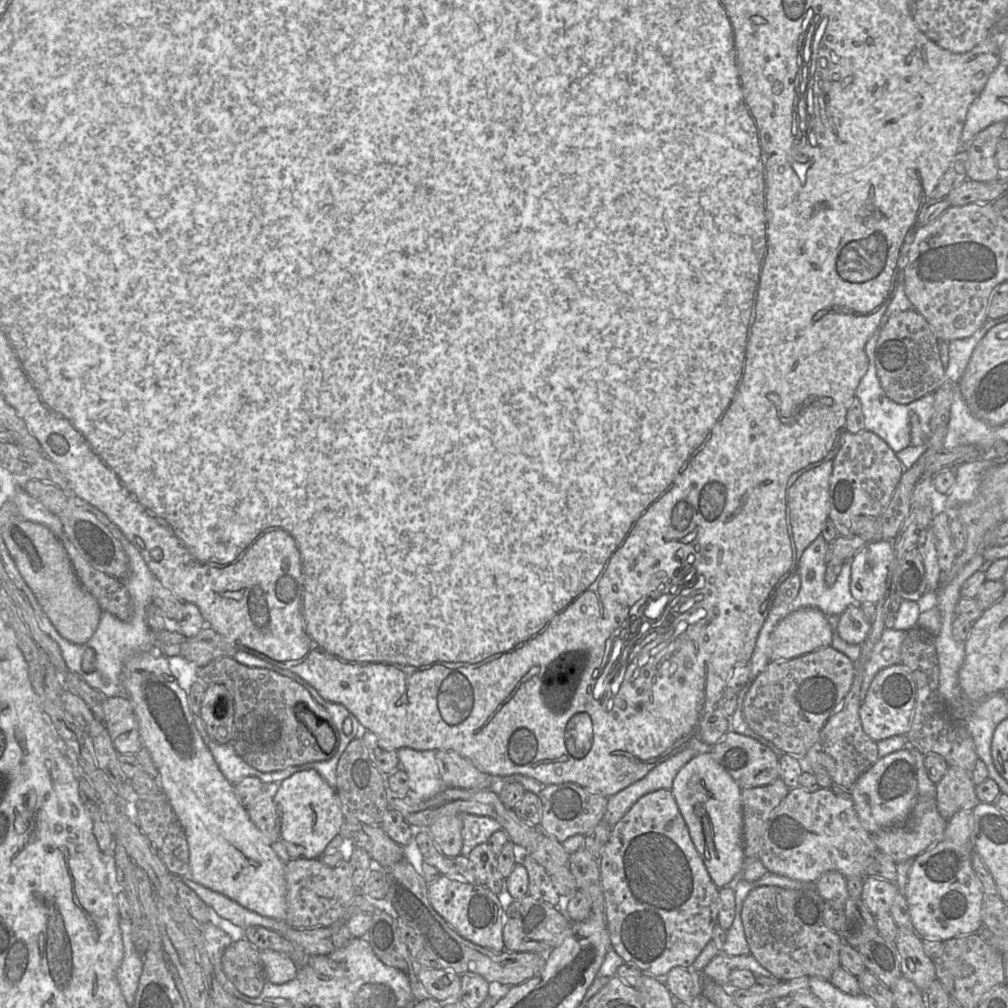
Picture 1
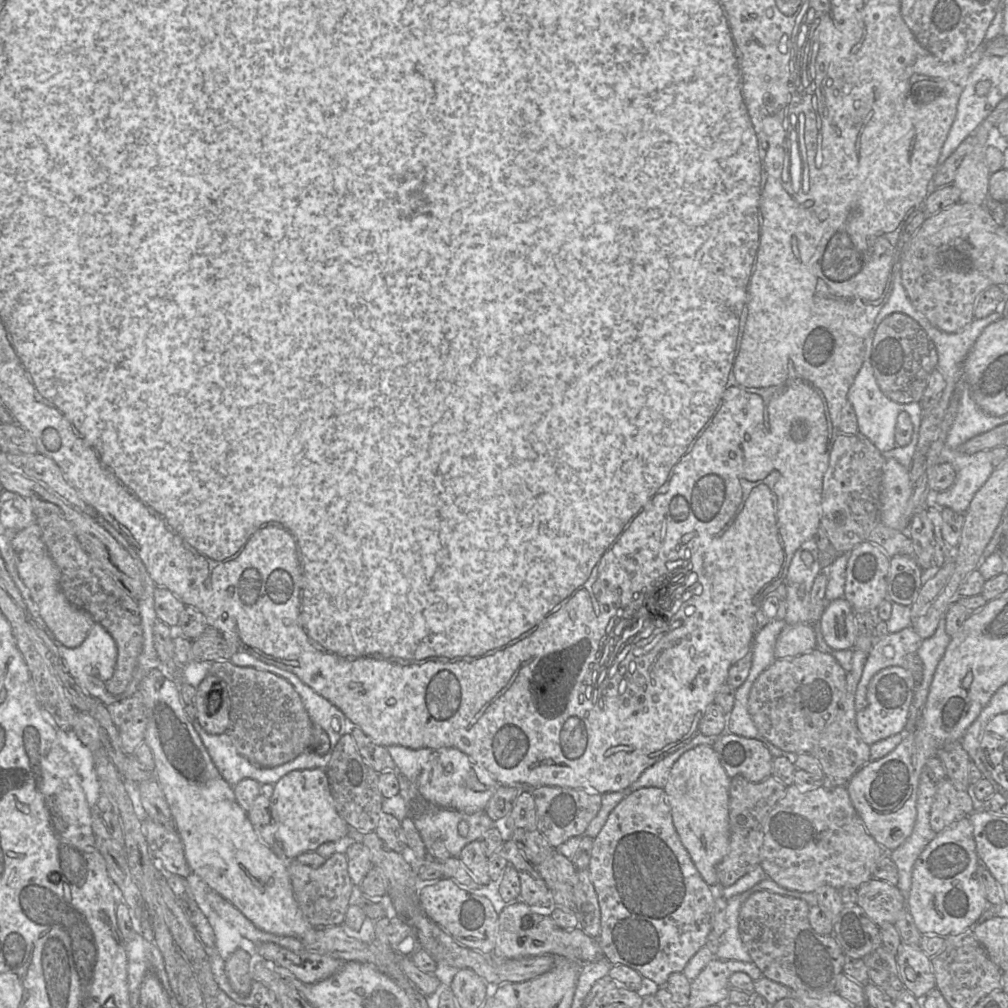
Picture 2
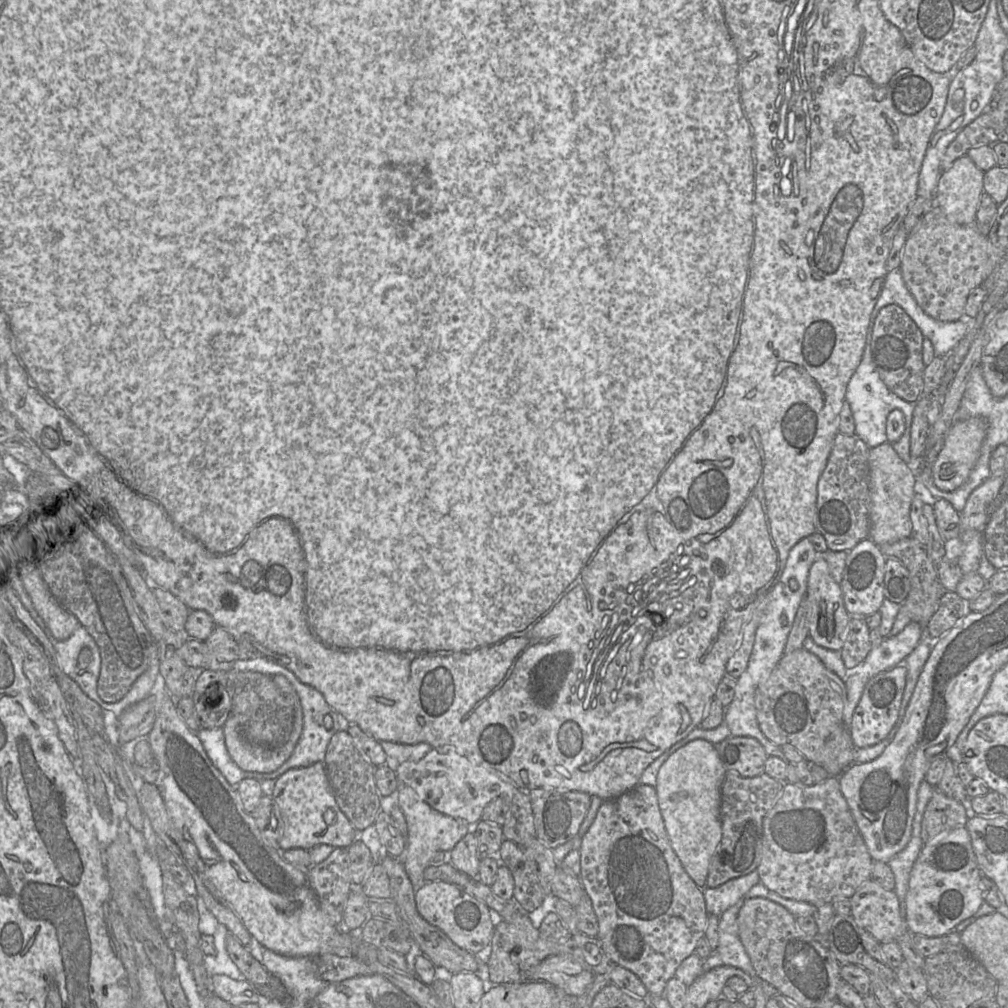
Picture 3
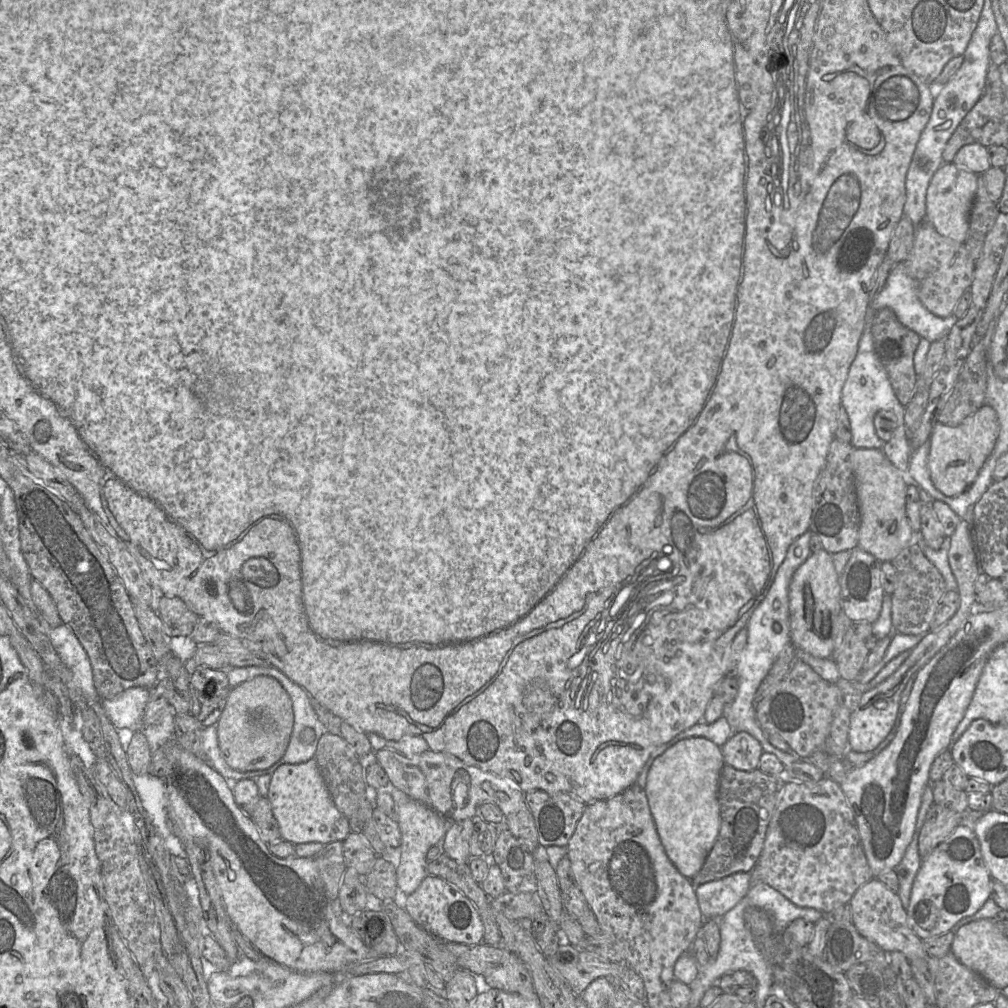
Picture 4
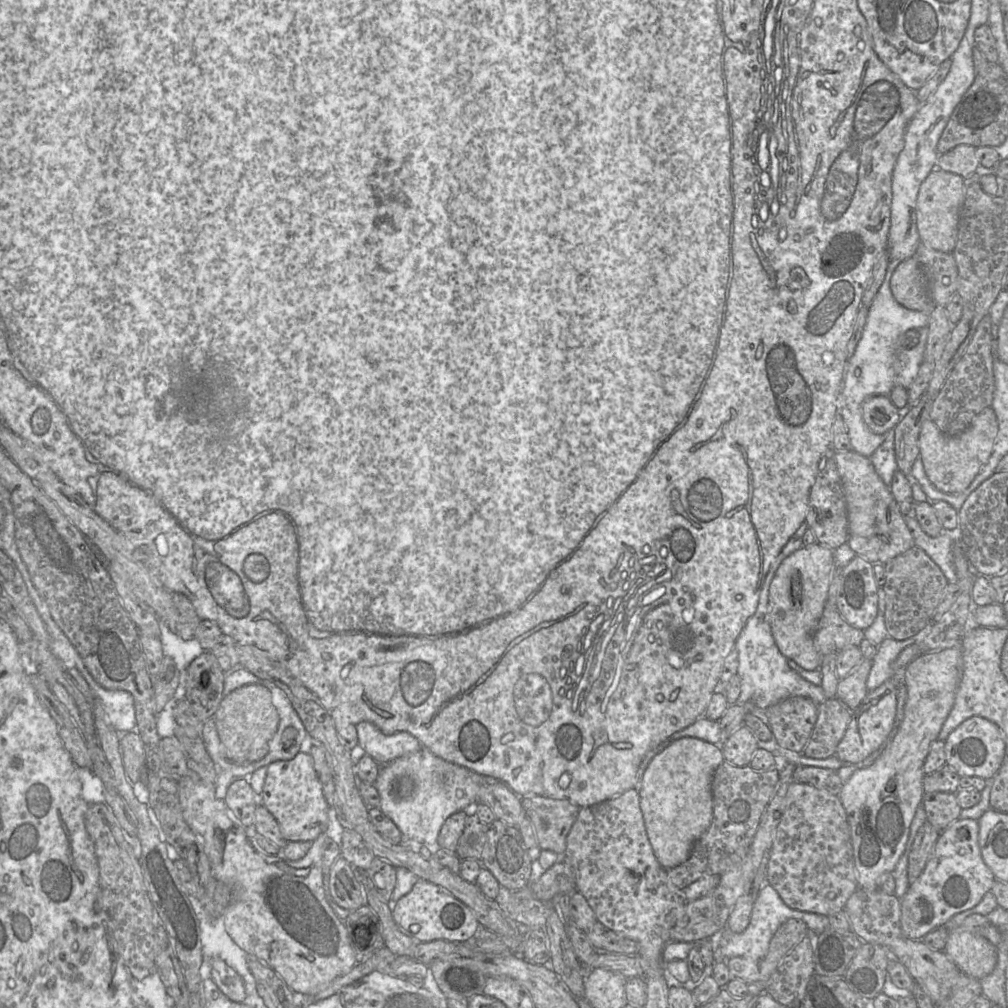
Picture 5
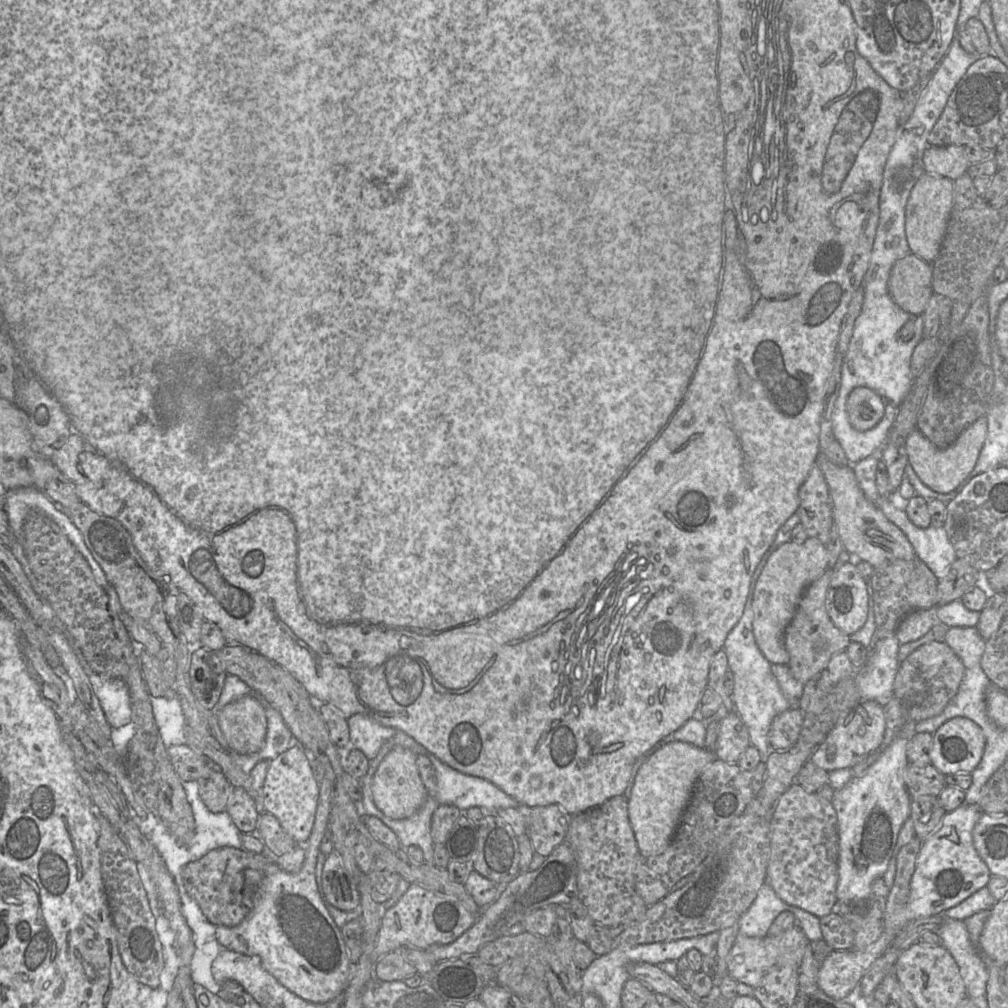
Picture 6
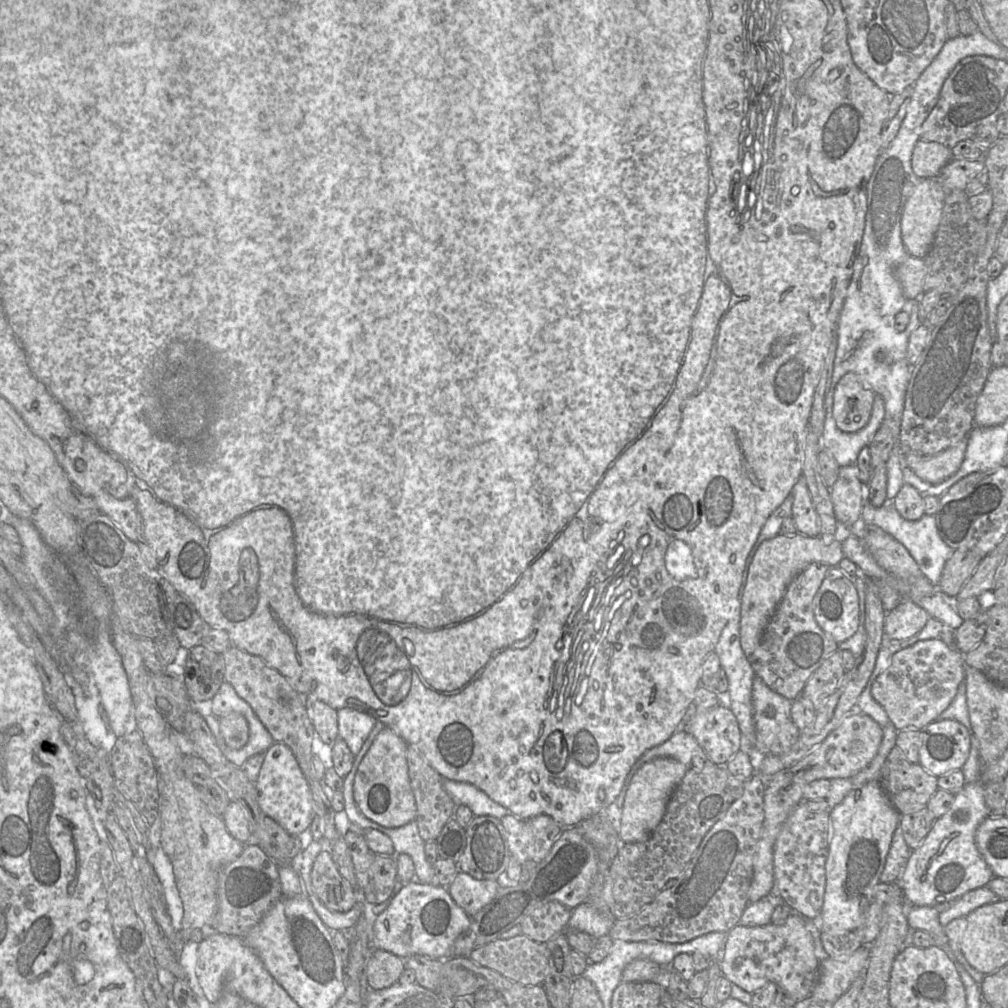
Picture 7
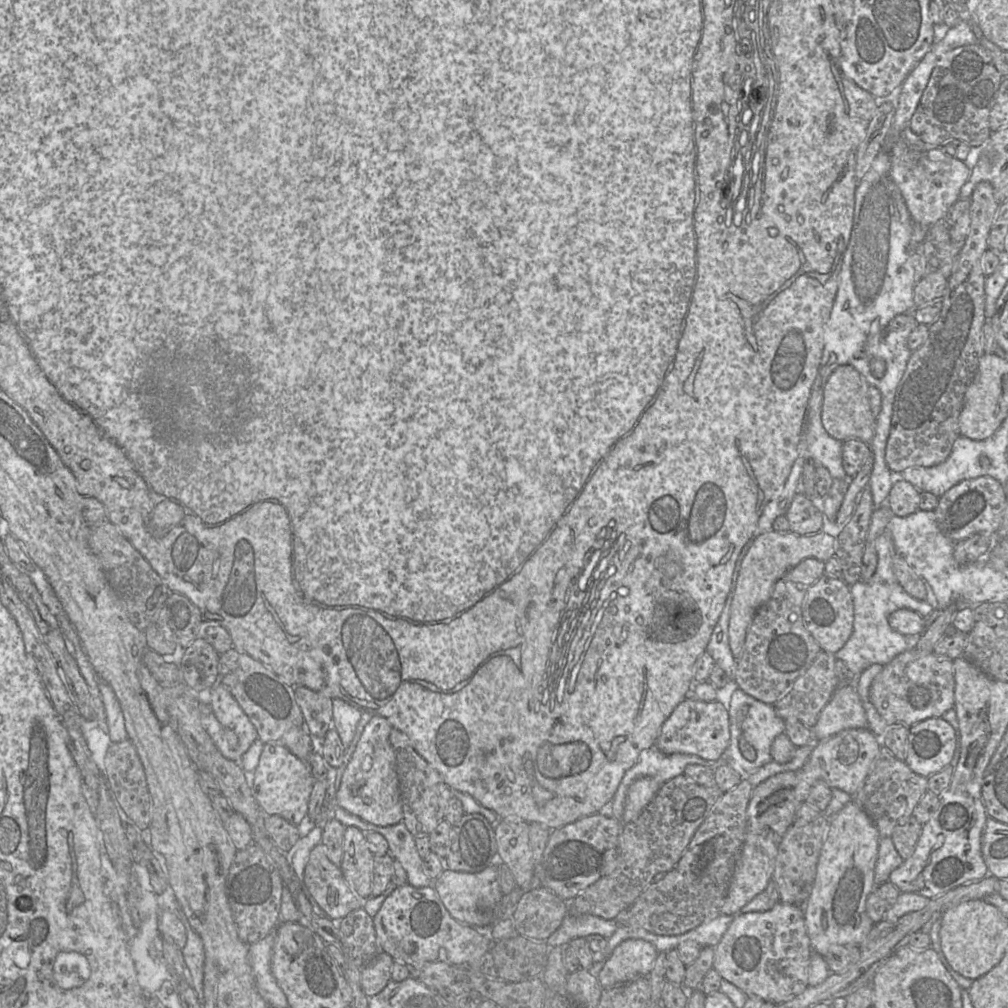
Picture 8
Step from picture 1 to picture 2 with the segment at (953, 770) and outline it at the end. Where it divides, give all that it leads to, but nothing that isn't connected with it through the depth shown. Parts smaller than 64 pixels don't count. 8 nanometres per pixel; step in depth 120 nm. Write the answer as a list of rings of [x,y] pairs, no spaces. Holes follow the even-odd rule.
[[[947,778],[935,785],[929,817],[930,827],[935,834],[969,817],[973,811],[973,800],[968,791],[957,790]]]

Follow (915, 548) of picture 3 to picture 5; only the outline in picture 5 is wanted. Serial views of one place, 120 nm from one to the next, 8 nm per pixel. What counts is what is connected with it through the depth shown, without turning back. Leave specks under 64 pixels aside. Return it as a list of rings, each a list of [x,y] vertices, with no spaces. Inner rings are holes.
[[[915,546],[886,562],[884,568],[885,627],[888,637],[895,640],[915,637],[932,622],[948,581],[931,558]]]

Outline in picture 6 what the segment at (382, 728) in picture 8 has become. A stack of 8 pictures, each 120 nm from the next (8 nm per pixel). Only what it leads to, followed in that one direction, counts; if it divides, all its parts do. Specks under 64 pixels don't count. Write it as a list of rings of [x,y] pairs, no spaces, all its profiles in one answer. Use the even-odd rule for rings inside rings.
[[[394,747],[378,765],[373,776],[372,795],[375,806],[388,818],[406,819],[415,814],[424,804],[427,791],[421,781],[416,764],[416,756],[411,750]]]

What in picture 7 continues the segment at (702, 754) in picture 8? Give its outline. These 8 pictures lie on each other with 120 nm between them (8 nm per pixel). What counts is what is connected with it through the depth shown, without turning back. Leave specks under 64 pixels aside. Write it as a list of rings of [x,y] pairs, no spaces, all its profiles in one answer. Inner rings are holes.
[[[725,704],[712,708],[691,707],[683,723],[716,765],[726,763],[740,751],[741,731],[736,716]]]

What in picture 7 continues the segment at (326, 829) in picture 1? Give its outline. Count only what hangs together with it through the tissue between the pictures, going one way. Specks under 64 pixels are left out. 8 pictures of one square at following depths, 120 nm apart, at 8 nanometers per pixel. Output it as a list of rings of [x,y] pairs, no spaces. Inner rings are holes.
[[[274,743],[266,751],[254,785],[257,790],[259,807],[265,816],[274,819],[293,835],[300,835],[309,829],[314,809],[312,791],[293,752],[288,746]]]

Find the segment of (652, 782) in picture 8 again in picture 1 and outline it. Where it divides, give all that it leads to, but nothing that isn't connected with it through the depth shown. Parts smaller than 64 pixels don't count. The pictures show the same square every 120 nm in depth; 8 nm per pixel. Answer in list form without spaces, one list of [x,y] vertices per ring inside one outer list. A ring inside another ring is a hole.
[[[710,751],[696,754],[677,773],[671,792],[713,883],[720,889],[735,884],[744,869],[742,788]]]

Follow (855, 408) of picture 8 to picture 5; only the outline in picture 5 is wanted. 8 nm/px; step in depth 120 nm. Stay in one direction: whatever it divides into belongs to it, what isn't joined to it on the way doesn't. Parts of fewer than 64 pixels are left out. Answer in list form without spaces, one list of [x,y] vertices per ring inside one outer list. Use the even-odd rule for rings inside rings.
[[[883,395],[869,397],[863,402],[862,417],[871,432],[884,435],[901,419],[900,410]]]

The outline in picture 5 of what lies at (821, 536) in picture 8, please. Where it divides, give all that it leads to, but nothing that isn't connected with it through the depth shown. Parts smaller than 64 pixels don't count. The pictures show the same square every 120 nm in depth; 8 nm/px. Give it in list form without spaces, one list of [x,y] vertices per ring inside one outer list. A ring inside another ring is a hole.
[[[815,543],[786,557],[769,587],[768,614],[775,643],[787,659],[794,660],[805,670],[821,667],[823,656],[814,646],[813,633],[827,602],[835,567],[833,550]]]

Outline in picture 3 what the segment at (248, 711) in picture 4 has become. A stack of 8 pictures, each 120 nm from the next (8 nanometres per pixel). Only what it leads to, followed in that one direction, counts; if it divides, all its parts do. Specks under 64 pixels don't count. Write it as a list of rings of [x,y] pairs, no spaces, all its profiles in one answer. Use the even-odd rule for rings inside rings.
[[[269,675],[278,688],[290,699],[294,706],[293,728],[287,742],[277,748],[269,748],[247,741],[241,733],[237,720],[231,715],[222,727],[225,746],[232,760],[244,771],[257,773],[271,773],[277,770],[292,754],[303,728],[303,715],[299,698],[288,680],[282,675]]]

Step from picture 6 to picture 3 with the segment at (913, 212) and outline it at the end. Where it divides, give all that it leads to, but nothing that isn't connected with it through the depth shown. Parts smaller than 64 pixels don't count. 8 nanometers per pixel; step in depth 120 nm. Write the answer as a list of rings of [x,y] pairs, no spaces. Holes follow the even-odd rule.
[[[968,155],[942,172],[934,194],[935,204],[959,225],[974,225],[984,192],[984,171]]]

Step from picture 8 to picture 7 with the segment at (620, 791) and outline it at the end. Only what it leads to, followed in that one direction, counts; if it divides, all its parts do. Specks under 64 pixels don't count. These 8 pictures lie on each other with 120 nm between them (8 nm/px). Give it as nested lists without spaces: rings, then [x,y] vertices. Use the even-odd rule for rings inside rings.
[[[678,729],[669,739],[665,742],[650,748],[647,750],[640,759],[636,762],[634,767],[629,772],[626,781],[619,793],[618,797],[614,801],[618,807],[624,805],[626,793],[631,782],[631,779],[637,769],[643,764],[660,757],[673,758],[680,763],[686,765],[688,768],[691,767],[691,762],[695,752],[698,750],[699,744],[696,739],[688,733],[685,729]]]

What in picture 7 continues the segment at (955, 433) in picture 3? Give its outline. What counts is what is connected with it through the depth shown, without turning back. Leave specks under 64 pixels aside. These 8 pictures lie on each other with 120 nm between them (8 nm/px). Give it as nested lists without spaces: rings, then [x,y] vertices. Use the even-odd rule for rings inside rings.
[[[965,437],[957,444],[932,456],[914,452],[905,453],[904,464],[910,467],[922,480],[938,484],[959,470],[964,460],[967,444],[968,439]]]

